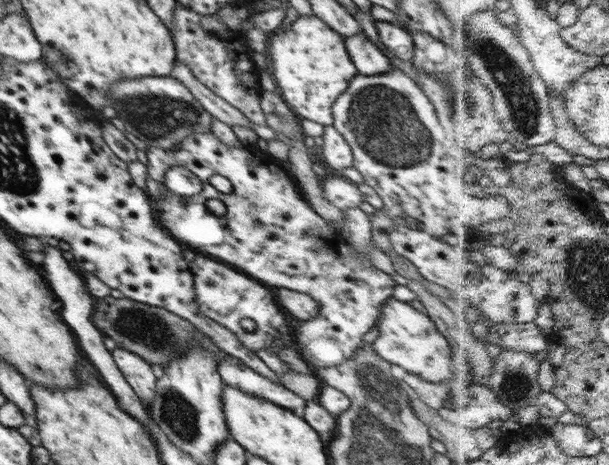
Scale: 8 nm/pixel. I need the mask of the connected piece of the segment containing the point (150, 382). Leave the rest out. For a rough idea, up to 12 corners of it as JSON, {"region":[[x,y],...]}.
{"region":[[119,347],[113,359],[127,383],[146,403],[155,398],[151,364]]}

